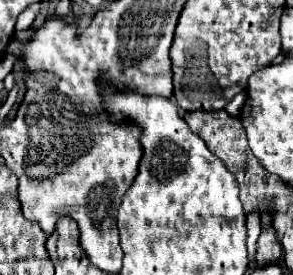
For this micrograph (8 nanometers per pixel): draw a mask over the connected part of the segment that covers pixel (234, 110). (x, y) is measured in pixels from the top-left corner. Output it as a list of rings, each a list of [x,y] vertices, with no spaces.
[[[239,93],[239,95],[235,95],[227,105],[225,105],[225,111],[229,113],[229,115],[233,115],[233,117],[239,117],[239,113],[241,113],[241,107],[243,107],[243,101],[245,101],[245,93]]]

